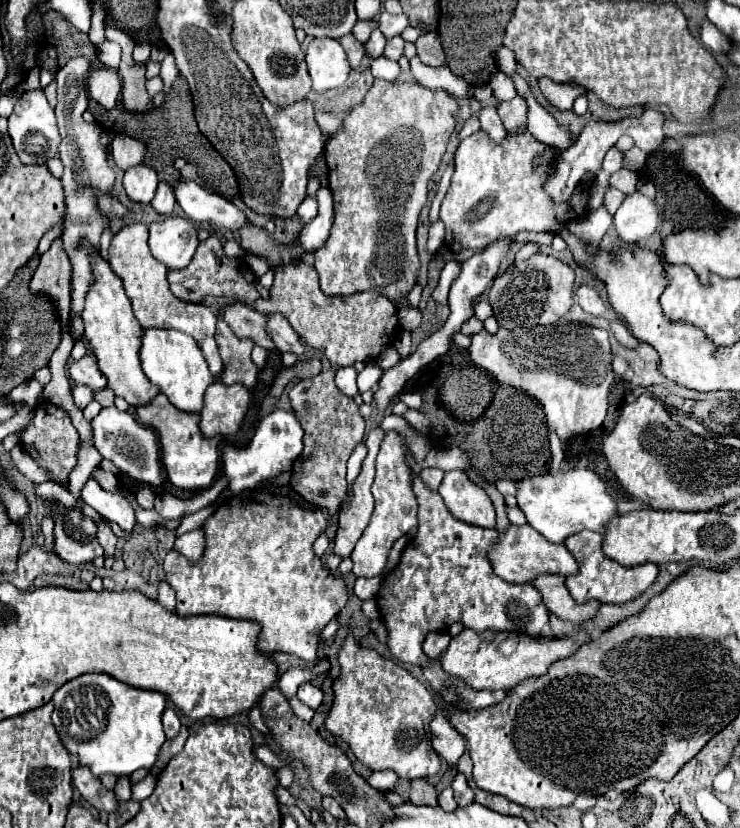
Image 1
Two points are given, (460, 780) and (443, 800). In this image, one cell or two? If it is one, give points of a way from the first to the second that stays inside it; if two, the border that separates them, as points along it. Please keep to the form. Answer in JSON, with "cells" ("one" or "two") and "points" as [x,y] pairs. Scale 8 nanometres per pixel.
{"cells":"two","points":[[451,787],[453,789],[453,796],[456,800],[456,803],[458,804],[458,807]]}

